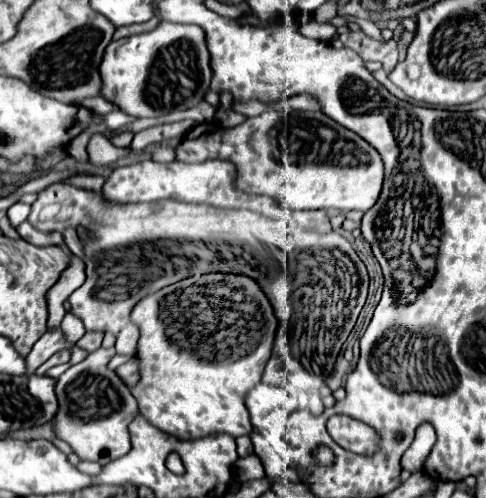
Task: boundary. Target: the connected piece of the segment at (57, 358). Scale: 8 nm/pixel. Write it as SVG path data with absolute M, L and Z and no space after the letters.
M68 350L56 352L52 358L48 358L48 360L36 370L36 374L46 374L48 368L52 368L52 366L56 366L56 364L64 364L64 362L68 362L68 360L70 360L70 352L68 352Z

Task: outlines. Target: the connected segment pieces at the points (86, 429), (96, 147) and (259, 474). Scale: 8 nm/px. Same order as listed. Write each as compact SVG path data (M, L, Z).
M100 348L88 354L86 360L70 366L56 384L60 410L54 420L54 430L58 438L68 442L82 460L92 460L102 466L130 452L128 424L138 416L138 402L130 388L108 368L114 354L114 348Z
M94 134L88 144L90 164L94 166L108 166L114 164L120 158L126 158L132 150L130 148L118 148L110 140L106 140L102 134Z
M256 454L238 458L236 460L236 470L238 470L238 480L240 482L248 482L248 480L254 480L254 478L264 478L264 468L262 468L262 462Z

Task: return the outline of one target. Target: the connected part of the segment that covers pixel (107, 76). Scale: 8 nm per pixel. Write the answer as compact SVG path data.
M162 20L152 32L112 40L104 52L100 76L104 80L102 96L130 116L158 118L174 110L194 108L204 100L212 78L204 30Z

